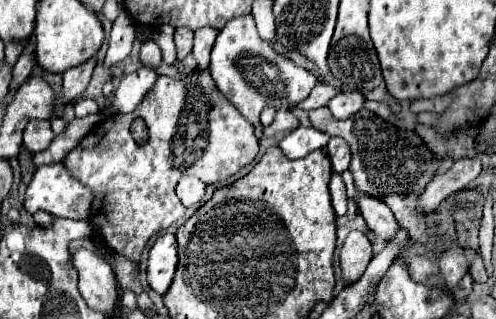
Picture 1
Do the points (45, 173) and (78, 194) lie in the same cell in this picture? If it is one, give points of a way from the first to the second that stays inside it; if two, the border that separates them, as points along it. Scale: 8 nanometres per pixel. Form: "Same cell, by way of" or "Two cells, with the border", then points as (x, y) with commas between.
Same cell, by way of (68, 192)

